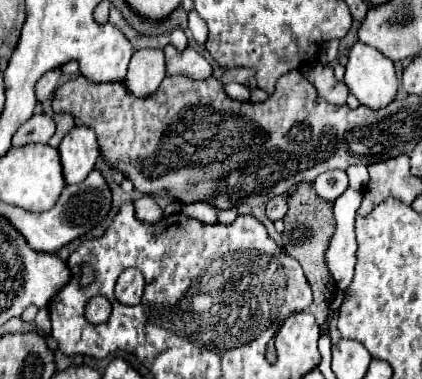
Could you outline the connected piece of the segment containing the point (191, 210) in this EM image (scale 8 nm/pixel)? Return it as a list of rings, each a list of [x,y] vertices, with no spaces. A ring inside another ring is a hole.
[[[185,204],[183,206],[183,214],[187,214],[189,218],[197,218],[203,224],[217,224],[217,214],[219,210],[213,208],[211,204]]]

